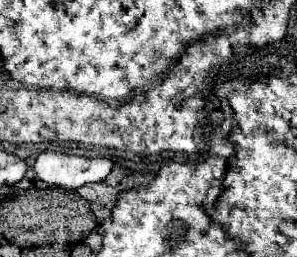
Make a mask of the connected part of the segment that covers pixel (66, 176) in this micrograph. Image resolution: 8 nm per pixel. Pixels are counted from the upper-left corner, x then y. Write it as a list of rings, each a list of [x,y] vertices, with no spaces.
[[[41,152],[33,164],[35,174],[59,188],[77,190],[89,182],[101,182],[111,172],[113,162],[107,158],[83,158],[61,152]]]

